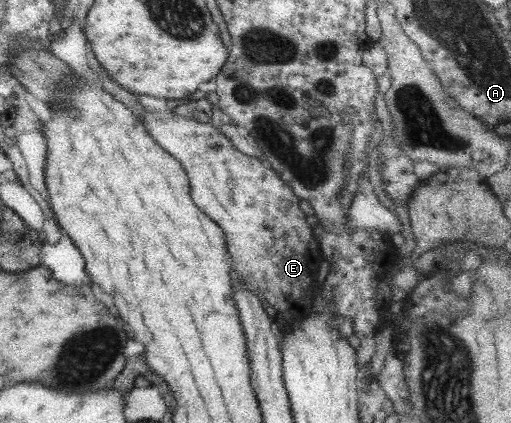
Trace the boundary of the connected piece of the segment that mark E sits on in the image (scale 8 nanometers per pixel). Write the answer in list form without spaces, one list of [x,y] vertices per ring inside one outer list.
[[[145,109],[142,125],[158,146],[182,166],[192,203],[224,232],[233,275],[244,288],[256,295],[264,313],[271,319],[277,338],[282,338],[289,323],[309,315],[315,298],[312,286],[323,261],[312,228],[306,224],[305,215],[298,207],[299,199],[267,164],[238,152],[230,140],[211,124],[184,119],[172,110],[159,113]]]

